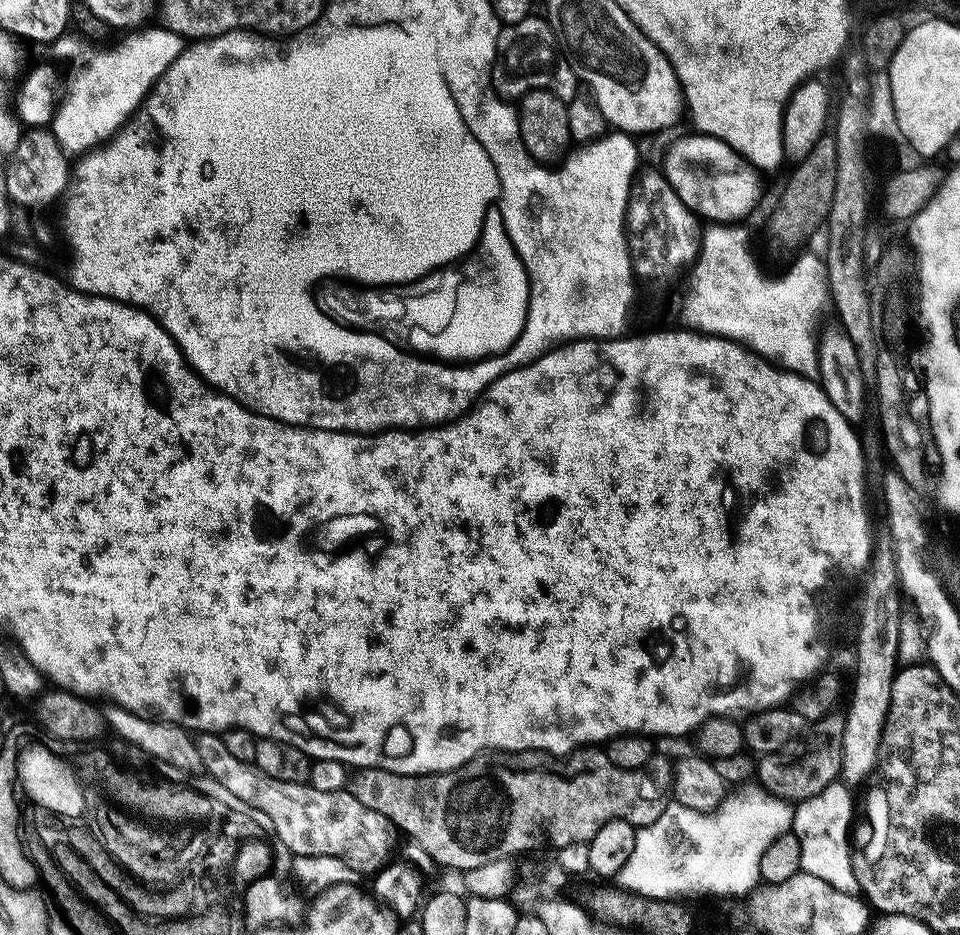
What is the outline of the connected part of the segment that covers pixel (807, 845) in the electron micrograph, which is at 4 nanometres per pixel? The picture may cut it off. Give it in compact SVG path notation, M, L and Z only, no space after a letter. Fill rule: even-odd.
M835 782L826 786L821 793L814 794L808 800L801 800L795 805L792 814L791 831L795 832L802 858L800 867L803 871L814 874L814 878L822 878L834 890L842 890L851 896L860 892L857 865L852 865L852 852L848 849L848 827L852 824L853 789L843 782Z

